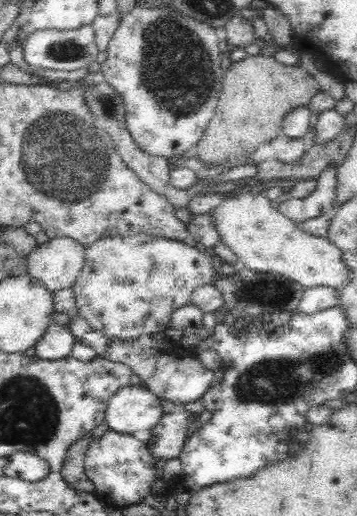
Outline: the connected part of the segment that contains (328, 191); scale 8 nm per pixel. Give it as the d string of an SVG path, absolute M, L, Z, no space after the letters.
M328 173L317 178L317 186L311 196L304 199L289 198L275 205L279 213L286 215L296 225L303 221L330 215L334 211L336 177Z

